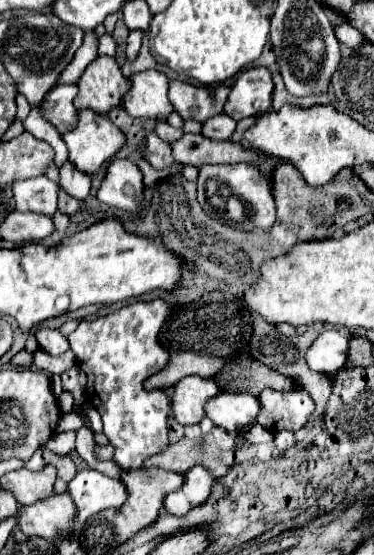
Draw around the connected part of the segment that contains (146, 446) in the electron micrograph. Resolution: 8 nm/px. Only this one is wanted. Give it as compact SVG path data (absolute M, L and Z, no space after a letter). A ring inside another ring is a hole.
M162 299L138 301L106 317L98 317L94 321L80 321L78 329L68 337L70 349L78 359L76 363L88 379L86 397L100 413L104 423L104 435L110 439L110 445L114 445L116 449L114 461L122 469L140 469L146 459L164 453L170 445L168 441L168 417L172 409L170 399L164 395L164 391L146 391L144 381L168 365L168 351L160 347L158 335L160 335L160 327L168 321L168 315L172 315L176 307L178 303L166 303Z

